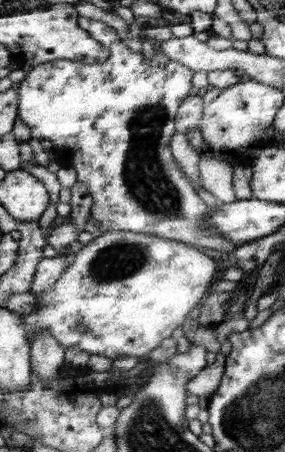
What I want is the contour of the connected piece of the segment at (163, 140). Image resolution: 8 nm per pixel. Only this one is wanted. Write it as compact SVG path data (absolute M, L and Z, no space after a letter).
M78 17L77 23L107 48L107 59L94 65L56 59L33 66L26 72L17 88L20 95L17 114L30 129L32 138L50 140L56 147L66 151L70 166L78 176L77 182L89 190L92 199L89 214L102 230L152 234L212 248L225 254L234 252L237 246L230 239L221 237L218 231L205 225L210 207L198 195L189 178L186 178L170 150L170 139L176 133L177 113L185 98L190 96L195 72L164 53L155 53L152 58L145 58L141 52L133 52L116 31L104 22Z

